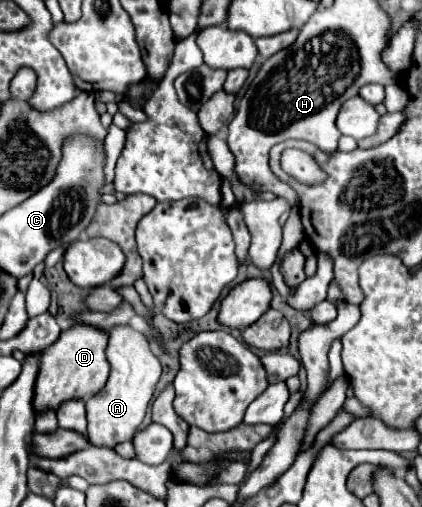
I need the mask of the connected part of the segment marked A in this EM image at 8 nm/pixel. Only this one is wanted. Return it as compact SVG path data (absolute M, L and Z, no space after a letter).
M129 324L113 326L109 332L107 360L111 364L111 376L95 396L85 400L87 408L87 438L93 446L113 448L119 442L131 440L139 424L145 418L149 400L155 392L155 386L161 378L161 362L151 350L147 336Z

